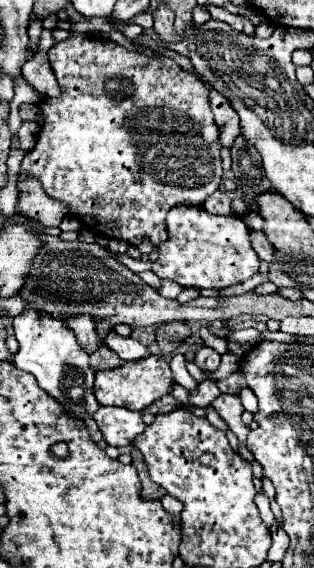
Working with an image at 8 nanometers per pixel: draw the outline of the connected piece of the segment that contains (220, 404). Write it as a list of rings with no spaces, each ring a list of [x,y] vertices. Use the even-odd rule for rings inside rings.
[[[231,393],[219,395],[211,405],[217,409],[217,413],[219,413],[219,415],[223,417],[223,421],[229,425],[229,429],[237,435],[237,439],[239,439],[239,453],[241,453],[245,459],[251,459],[251,453],[249,453],[249,449],[245,447],[249,429],[247,429],[245,423],[241,421],[241,413],[243,413],[245,409],[243,409],[243,405],[241,405],[239,395],[231,395]]]

